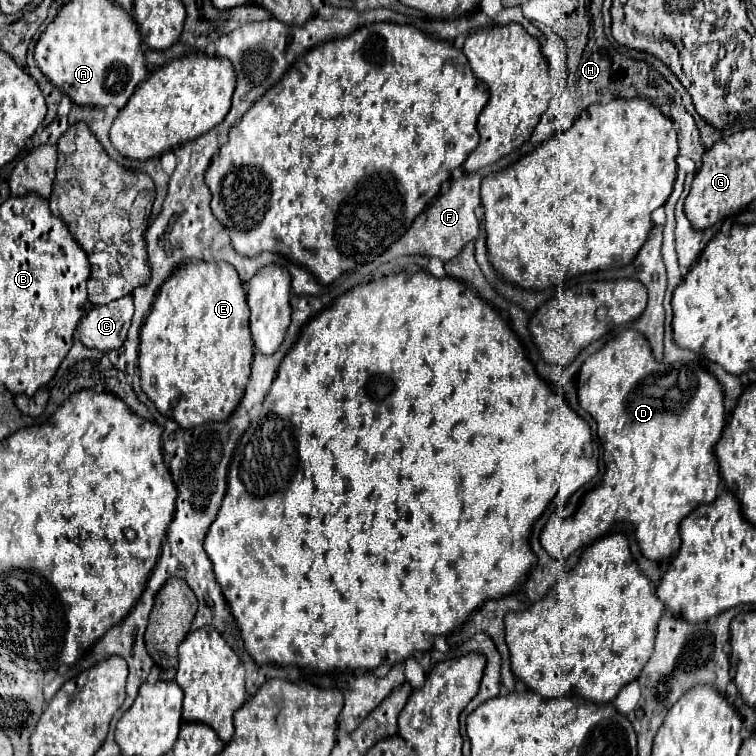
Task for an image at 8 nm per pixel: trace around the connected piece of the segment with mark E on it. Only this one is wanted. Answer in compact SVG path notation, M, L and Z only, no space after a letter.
M203 260L179 266L161 286L157 300L153 304L153 310L141 328L139 376L141 376L141 388L149 396L149 400L157 406L157 410L163 416L173 418L181 428L195 428L195 426L205 424L205 422L223 422L233 414L233 410L237 408L239 400L245 394L245 386L247 386L249 374L251 374L251 360L253 360L253 342L251 342L251 332L249 332L249 308L247 308L247 296L243 290L243 282L239 280L237 270L229 262L203 262Z

